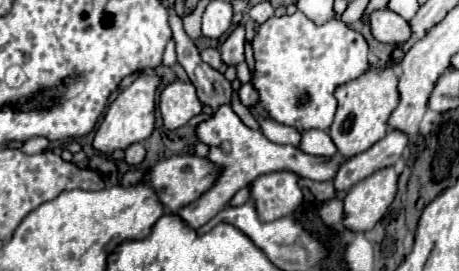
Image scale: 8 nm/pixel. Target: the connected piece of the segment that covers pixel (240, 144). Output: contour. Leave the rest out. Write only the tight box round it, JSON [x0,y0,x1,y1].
[176,106,342,228]

